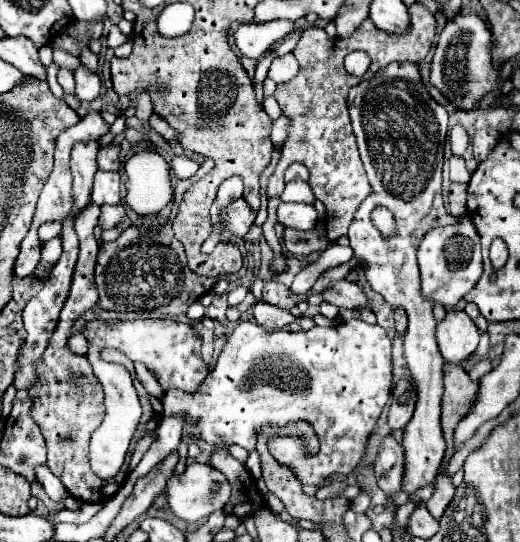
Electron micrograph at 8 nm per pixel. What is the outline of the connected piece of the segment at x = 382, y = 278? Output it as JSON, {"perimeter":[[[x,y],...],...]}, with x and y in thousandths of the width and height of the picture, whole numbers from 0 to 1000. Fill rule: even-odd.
{"perimeter":[[[750,116],[715,146],[688,153],[669,172],[669,201],[692,290],[719,349],[719,356],[696,371],[673,411],[673,456],[681,459],[681,474],[700,485],[696,500],[712,530],[731,541],[746,563],[773,563],[785,581],[777,659],[796,699],[804,740],[788,780],[777,788],[773,821],[781,843],[777,906],[792,910],[838,880],[858,832],[858,810],[846,788],[854,666],[835,622],[838,589],[831,581],[831,555],[823,555],[808,533],[800,459],[823,423],[881,408],[854,386],[850,371],[850,282],[862,208],[823,175],[800,116]],[[723,378],[742,378],[762,400],[762,430],[746,445],[735,441],[712,408],[712,389]]]}

